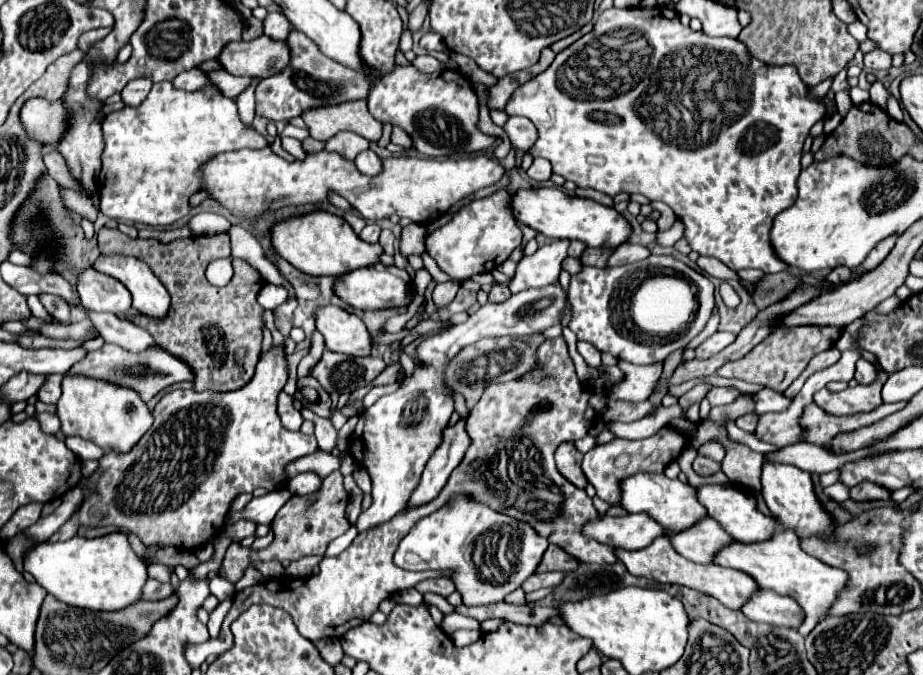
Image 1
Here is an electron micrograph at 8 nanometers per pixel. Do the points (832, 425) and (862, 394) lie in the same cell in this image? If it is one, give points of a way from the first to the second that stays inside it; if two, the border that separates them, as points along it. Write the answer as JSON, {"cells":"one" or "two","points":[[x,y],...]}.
{"cells":"two","points":[[814,402],[823,411],[829,413],[829,415],[836,415],[837,417],[868,413],[883,404]]}

